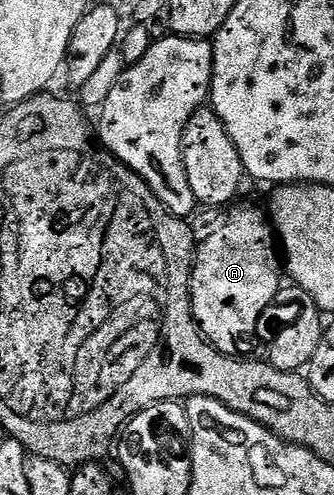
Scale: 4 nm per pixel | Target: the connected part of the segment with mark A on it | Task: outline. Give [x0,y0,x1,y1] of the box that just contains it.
[189,206,283,360]

